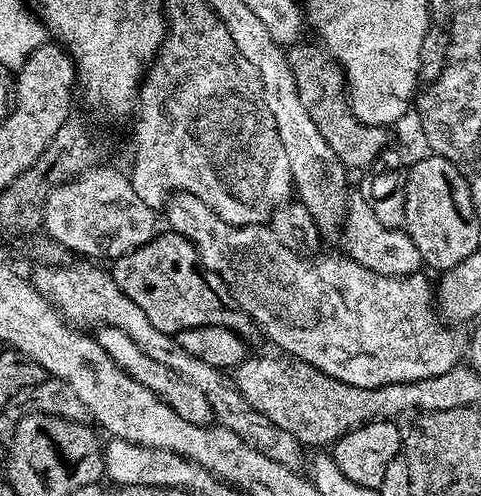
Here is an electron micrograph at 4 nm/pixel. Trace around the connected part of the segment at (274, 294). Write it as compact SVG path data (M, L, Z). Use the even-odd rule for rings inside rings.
M189 192L175 193L167 201L167 212L167 227L171 231L179 234L179 236L187 236L189 242L196 245L196 253L199 254L201 262L207 268L212 269L212 271L220 273L221 278L228 284L228 289L232 292L232 297L239 302L241 310L251 317L253 325L259 331L261 328L280 347L277 349L281 353L294 356L298 360L304 360L307 364L325 372L330 378L346 382L347 385L358 386L360 389L374 389L382 385L404 384L406 381L425 380L428 377L437 377L438 374L448 373L449 370L457 367L461 363L464 356L463 339L461 338L460 340L458 338L455 329L448 327L436 317L434 288L432 282L429 282L424 276L425 273L412 273L400 277L390 276L377 274L372 270L368 270L344 254L339 254L340 256L316 254L311 258L302 256L299 252L282 246L282 242L278 242L278 238L274 238L271 227L263 224L231 224L230 222L226 222L222 218L218 218L218 214L214 214L210 210L210 206L206 206L206 202L194 198L194 194L190 194Z

